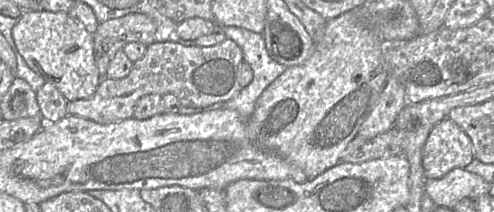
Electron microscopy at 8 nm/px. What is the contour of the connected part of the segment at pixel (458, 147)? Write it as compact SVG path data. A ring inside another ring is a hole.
M445 118L434 125L422 152L427 180L439 179L454 168L464 168L473 159L472 142L456 123Z

